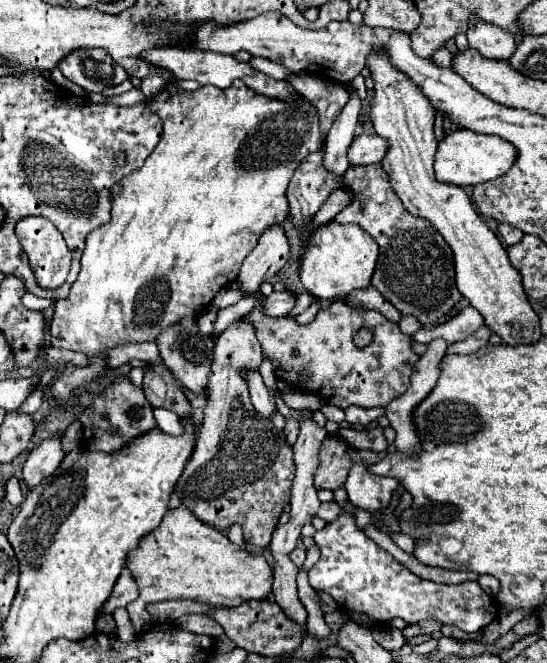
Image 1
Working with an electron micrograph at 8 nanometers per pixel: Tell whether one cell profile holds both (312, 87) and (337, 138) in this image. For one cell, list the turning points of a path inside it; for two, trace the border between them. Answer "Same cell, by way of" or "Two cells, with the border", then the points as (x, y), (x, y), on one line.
Two cells, with the border (324, 138), (328, 135), (331, 125), (342, 111), (342, 108), (348, 103), (349, 94), (345, 91), (344, 84)

